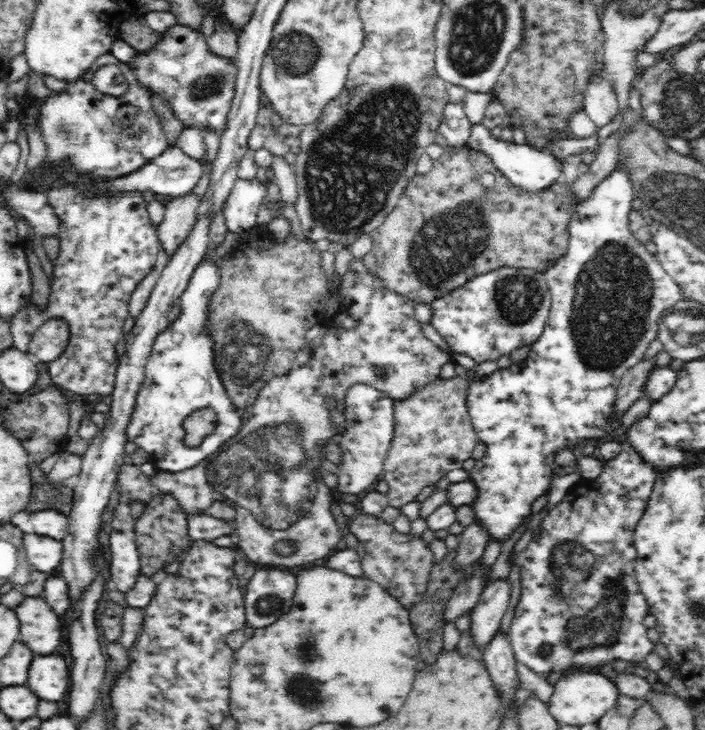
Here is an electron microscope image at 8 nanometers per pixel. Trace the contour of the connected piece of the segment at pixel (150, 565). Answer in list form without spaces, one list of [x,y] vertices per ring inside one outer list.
[[[156,494],[145,506],[144,513],[137,519],[135,525],[135,542],[139,547],[142,559],[141,575],[152,578],[165,565],[174,562],[174,558],[182,551],[189,549],[191,544],[188,537],[188,513],[179,504],[175,495]]]

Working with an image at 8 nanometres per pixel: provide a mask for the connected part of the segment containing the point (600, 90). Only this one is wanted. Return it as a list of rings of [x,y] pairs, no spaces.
[[[602,68],[600,75],[587,87],[583,103],[583,109],[598,129],[612,122],[619,110],[617,95],[605,78],[606,74]]]

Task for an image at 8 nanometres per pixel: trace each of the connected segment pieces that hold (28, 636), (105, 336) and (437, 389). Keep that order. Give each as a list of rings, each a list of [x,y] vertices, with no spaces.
[[[24,598],[16,608],[22,640],[36,654],[54,654],[62,642],[62,620],[43,598]]]
[[[69,184],[60,189],[49,189],[46,193],[48,203],[62,219],[60,234],[56,236],[60,239],[60,252],[58,252],[58,258],[52,261],[54,271],[50,279],[49,308],[46,311],[40,311],[38,307],[31,304],[27,310],[20,312],[10,322],[13,347],[27,352],[32,334],[42,326],[45,320],[64,319],[68,321],[70,342],[56,360],[49,361],[47,364],[53,385],[60,386],[70,394],[111,394],[114,390],[115,374],[119,363],[116,344],[123,336],[122,328],[129,315],[132,292],[152,270],[157,252],[160,250],[156,226],[152,225],[152,220],[148,217],[147,202],[141,192],[104,192],[96,198],[90,198],[83,194],[81,185]]]
[[[456,375],[450,379],[438,379],[434,382],[431,382],[430,385],[424,386],[423,389],[420,389],[418,392],[412,394],[407,398],[406,401],[396,401],[393,400],[392,404],[394,407],[394,438],[392,438],[392,446],[390,446],[390,450],[388,450],[388,454],[385,458],[383,464],[383,474],[382,478],[386,480],[388,483],[389,489],[385,494],[387,500],[389,501],[389,506],[400,509],[405,504],[414,502],[418,494],[421,493],[422,488],[426,488],[426,486],[435,485],[440,478],[444,478],[447,472],[450,472],[454,469],[462,468],[462,463],[464,460],[470,458],[472,456],[472,450],[474,450],[474,446],[479,442],[479,436],[477,435],[476,429],[473,427],[471,423],[471,418],[469,417],[467,411],[467,394],[468,394],[468,386],[470,386],[471,379],[465,377],[461,377],[460,375]]]

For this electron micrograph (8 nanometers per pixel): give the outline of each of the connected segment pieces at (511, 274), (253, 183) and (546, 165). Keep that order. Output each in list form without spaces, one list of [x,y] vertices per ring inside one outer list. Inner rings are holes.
[[[500,268],[476,276],[460,290],[430,304],[430,324],[456,354],[466,354],[477,364],[509,356],[520,346],[531,346],[545,327],[551,310],[551,294],[541,271]]]
[[[238,178],[222,210],[228,230],[244,234],[252,228],[256,224],[258,207],[264,203],[266,194],[266,181],[262,182],[256,178],[250,180]]]
[[[482,123],[471,126],[467,145],[475,151],[482,151],[483,155],[487,155],[496,169],[500,170],[513,185],[519,187],[522,191],[542,192],[542,190],[550,188],[552,184],[556,184],[557,181],[563,180],[563,162],[557,160],[548,150],[534,148],[526,142],[518,145],[514,141],[504,141],[492,137],[489,129],[484,127]]]

